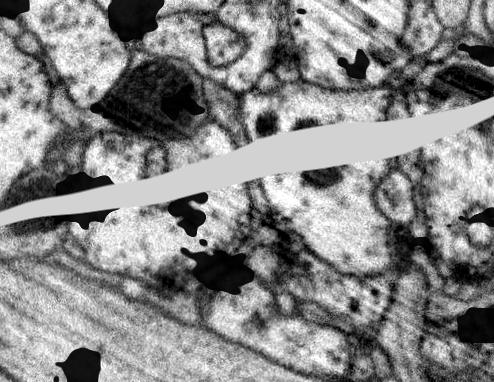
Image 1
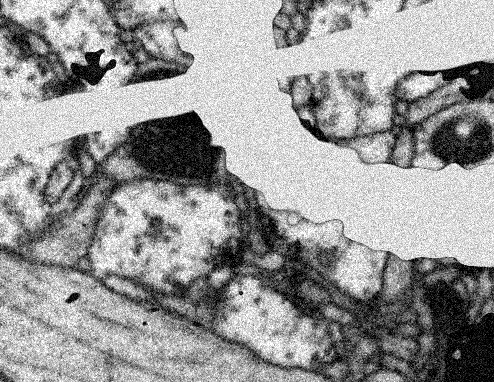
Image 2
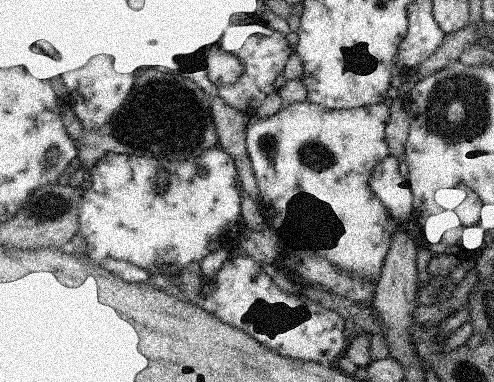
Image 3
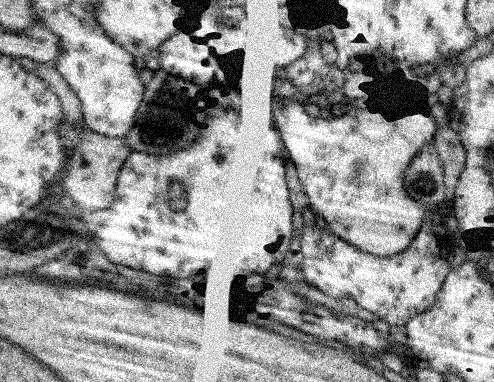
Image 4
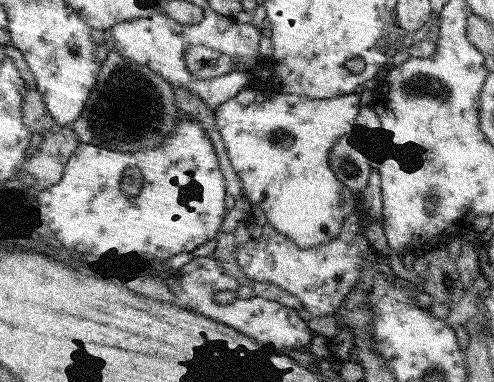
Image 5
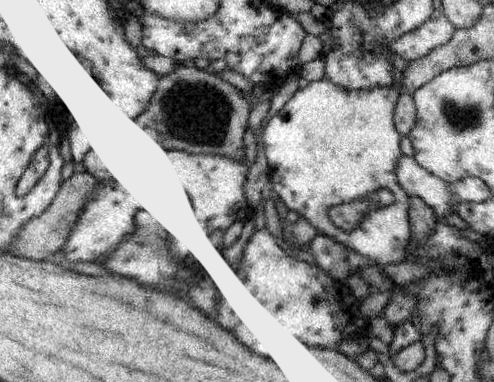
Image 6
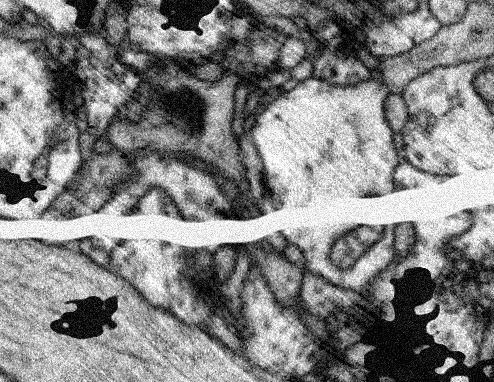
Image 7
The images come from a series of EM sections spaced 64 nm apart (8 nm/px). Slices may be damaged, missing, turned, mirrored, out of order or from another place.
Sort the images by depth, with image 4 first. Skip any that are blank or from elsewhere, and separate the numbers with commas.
4, 5, 1, 3, 2, 6, 7

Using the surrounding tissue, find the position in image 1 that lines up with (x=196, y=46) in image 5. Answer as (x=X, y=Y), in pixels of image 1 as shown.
(x=219, y=30)

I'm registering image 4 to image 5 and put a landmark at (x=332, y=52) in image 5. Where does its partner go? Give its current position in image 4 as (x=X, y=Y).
(x=395, y=56)

